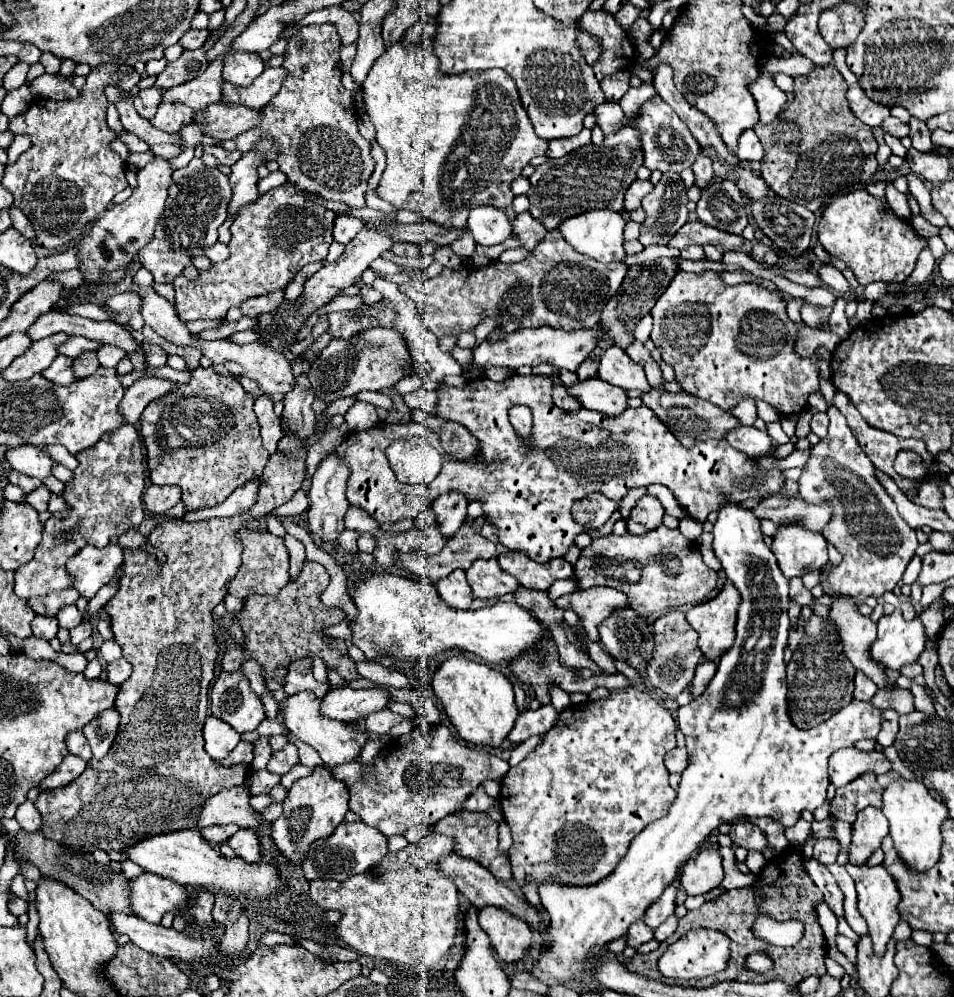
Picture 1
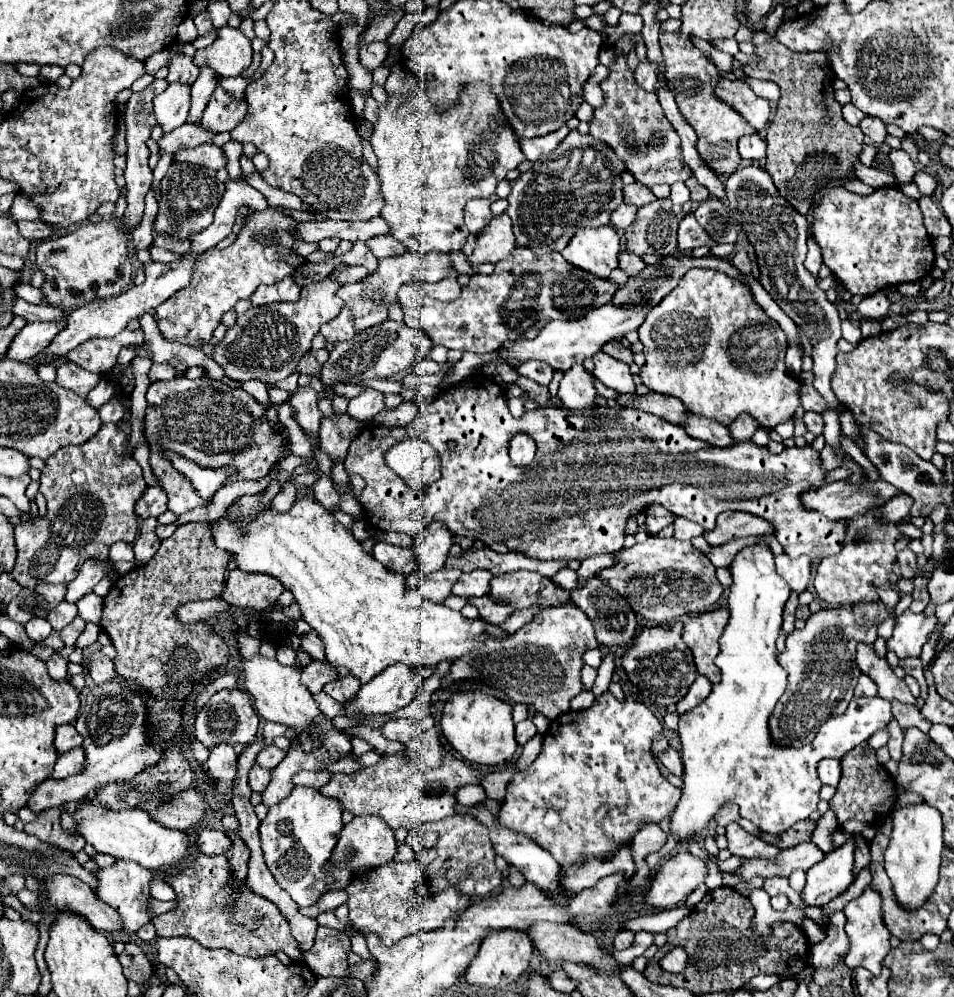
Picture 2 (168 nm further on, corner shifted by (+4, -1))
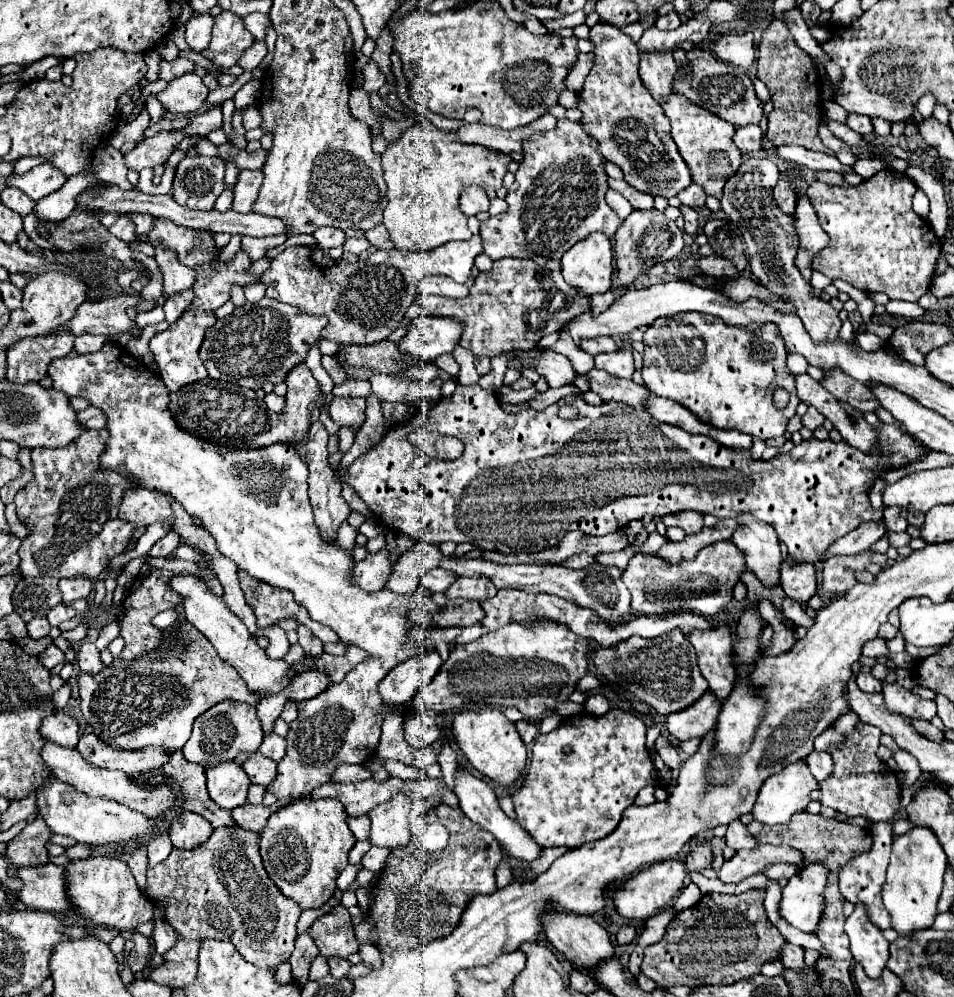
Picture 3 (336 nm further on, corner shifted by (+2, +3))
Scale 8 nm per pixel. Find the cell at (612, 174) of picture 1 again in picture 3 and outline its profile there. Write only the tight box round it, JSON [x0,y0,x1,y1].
[481,120,623,266]

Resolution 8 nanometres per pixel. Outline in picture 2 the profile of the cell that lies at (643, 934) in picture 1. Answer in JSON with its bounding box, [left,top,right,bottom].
[615,930,633,950]

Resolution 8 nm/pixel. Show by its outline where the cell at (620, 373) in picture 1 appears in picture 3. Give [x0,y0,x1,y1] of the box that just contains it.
[595,350,635,378]

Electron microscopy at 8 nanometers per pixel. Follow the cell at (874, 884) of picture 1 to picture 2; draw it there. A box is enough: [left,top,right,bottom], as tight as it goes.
[843,888,891,976]

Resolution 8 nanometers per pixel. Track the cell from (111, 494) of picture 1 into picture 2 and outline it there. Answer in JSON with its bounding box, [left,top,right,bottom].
[11,424,147,588]

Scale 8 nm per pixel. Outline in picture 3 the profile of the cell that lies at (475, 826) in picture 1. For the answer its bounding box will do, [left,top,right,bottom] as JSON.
[355,804,503,954]

